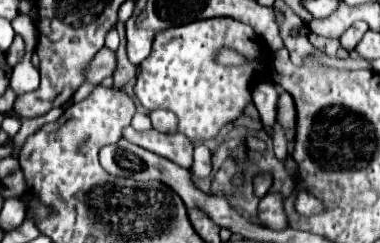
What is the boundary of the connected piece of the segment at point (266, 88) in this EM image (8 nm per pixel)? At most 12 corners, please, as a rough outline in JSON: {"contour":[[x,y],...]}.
{"contour":[[258,83],[252,101],[271,137],[276,123],[274,83]]}

